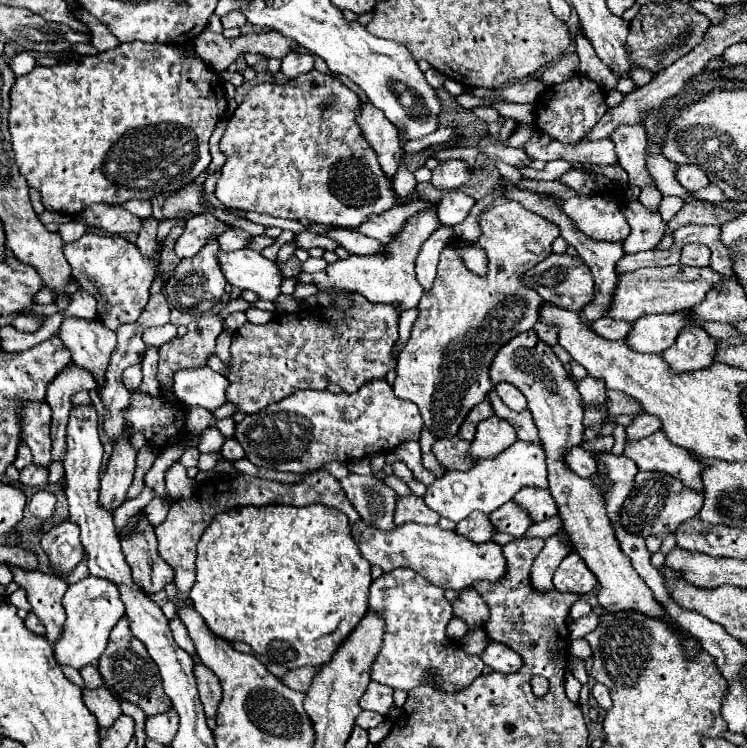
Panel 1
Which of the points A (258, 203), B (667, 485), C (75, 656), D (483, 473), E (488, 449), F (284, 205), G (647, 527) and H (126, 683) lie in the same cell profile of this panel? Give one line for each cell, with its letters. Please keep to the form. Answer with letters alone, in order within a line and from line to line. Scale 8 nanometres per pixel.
A F
B G
C
D
E
H

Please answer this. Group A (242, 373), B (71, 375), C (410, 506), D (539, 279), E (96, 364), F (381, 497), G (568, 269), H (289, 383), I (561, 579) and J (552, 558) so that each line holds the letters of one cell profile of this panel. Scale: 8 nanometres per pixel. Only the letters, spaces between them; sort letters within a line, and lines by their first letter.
A H
B
C
D G
E
F
I
J

